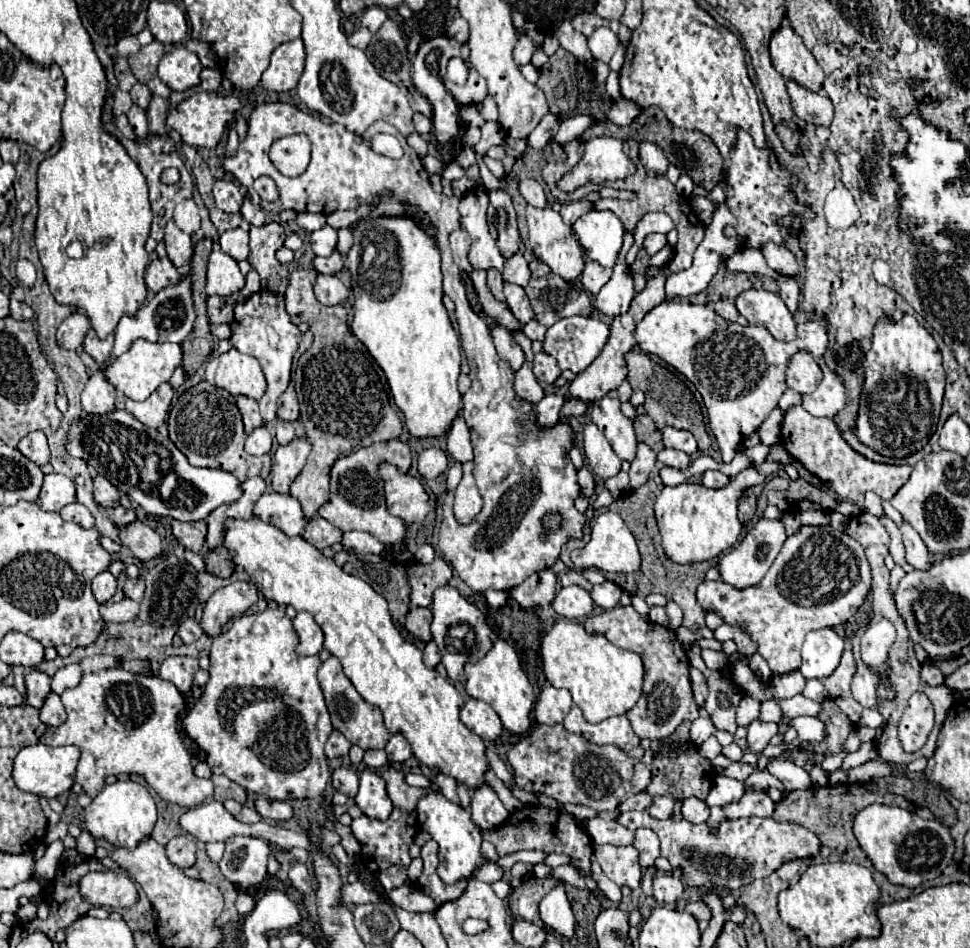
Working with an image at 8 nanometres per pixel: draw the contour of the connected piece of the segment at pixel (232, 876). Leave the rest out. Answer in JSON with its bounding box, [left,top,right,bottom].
[220,837,270,889]

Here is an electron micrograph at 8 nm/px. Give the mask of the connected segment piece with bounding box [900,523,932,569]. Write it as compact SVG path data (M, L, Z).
M902 523L900 533L902 533L904 549L906 549L906 563L912 565L914 569L928 569L928 565L932 565L932 557L926 545L922 543L920 535L908 523Z

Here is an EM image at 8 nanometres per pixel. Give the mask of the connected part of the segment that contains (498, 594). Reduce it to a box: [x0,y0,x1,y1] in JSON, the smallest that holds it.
[484,589,508,607]

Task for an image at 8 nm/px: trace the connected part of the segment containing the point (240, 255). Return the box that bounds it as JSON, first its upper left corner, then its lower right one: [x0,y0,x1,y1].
[220,229,248,261]

